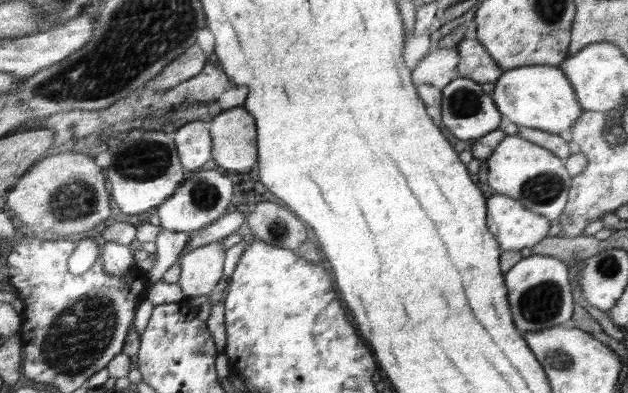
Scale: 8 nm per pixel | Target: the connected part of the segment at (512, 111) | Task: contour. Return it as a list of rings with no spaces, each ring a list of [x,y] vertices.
[[[532,65],[504,70],[494,85],[491,96],[497,108],[518,127],[538,128],[560,135],[571,130],[583,111],[569,77],[558,66]]]

